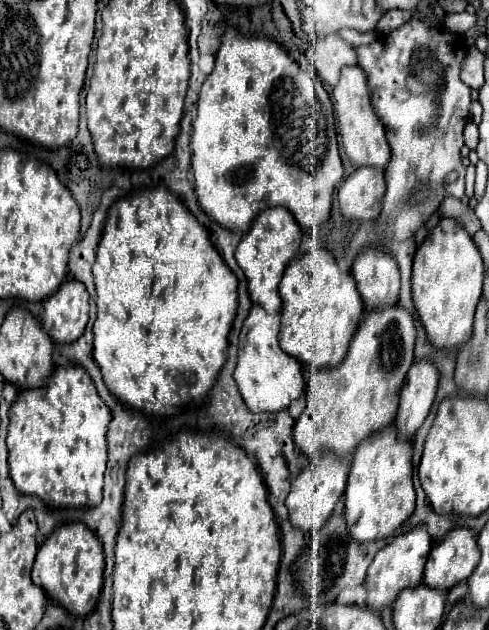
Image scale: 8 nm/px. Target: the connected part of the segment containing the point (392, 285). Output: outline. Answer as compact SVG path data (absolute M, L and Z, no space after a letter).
M366 247L352 265L358 291L368 311L386 309L398 303L400 273L396 261L382 249Z

